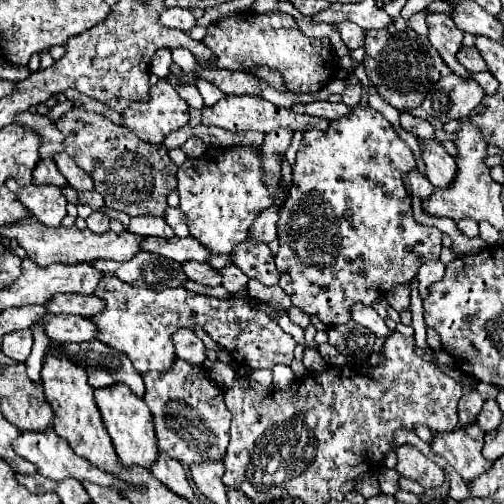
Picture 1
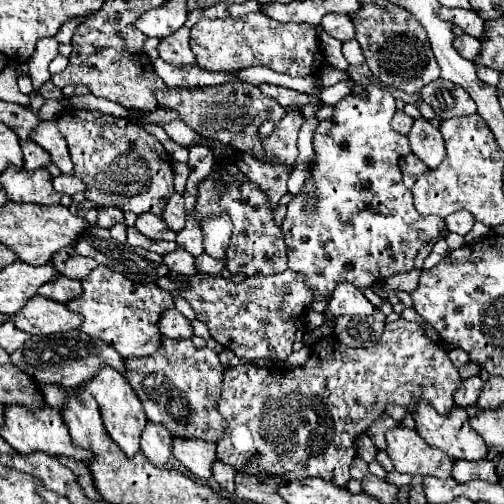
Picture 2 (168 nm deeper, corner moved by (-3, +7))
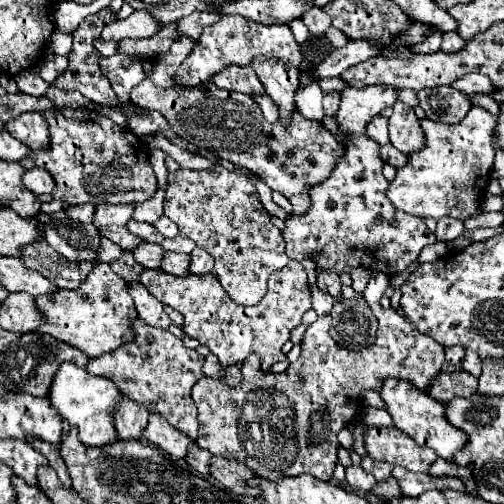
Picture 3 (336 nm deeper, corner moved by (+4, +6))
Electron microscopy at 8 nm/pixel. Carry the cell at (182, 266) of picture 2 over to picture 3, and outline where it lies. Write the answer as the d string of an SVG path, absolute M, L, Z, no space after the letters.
M143 243L137 249L133 249L133 255L137 257L137 263L141 263L145 269L159 269L165 251L157 243Z

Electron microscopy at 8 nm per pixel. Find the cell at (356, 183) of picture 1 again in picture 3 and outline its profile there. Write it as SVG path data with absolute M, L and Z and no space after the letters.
M369 85L365 89L347 87L341 91L341 105L333 119L343 135L345 153L333 173L321 185L309 189L309 209L303 215L289 215L285 219L283 237L289 259L309 259L317 269L333 269L337 273L351 273L365 265L373 273L393 275L405 271L423 247L437 241L423 219L393 209L387 197L389 181L383 177L385 163L379 153L381 145L365 135L365 125L385 107L391 107L395 99L397 89L389 85Z

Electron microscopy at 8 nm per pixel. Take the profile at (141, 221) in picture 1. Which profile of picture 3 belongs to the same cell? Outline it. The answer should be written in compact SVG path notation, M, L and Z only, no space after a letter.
M129 221L127 223L127 229L133 233L133 235L137 235L137 237L141 237L143 241L149 241L149 243L161 243L165 237L161 237L161 233L157 233L157 229L153 229L153 225L151 223L139 223L139 221Z

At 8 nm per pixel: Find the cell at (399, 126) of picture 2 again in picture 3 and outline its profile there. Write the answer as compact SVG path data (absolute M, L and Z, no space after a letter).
M377 115L373 121L367 125L367 135L375 139L379 145L389 145L389 131L387 131L387 117Z

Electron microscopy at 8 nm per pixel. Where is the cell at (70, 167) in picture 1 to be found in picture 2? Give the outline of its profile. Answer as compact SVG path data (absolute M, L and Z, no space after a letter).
M42 120L34 130L32 130L32 136L30 136L32 142L36 142L38 146L42 146L52 162L64 172L64 174L72 174L72 160L68 156L68 146L66 146L66 140L64 136L60 136L60 130L56 128L56 122L54 120Z

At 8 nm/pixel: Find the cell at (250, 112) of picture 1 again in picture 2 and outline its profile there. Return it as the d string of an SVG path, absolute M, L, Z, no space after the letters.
M226 82L220 86L194 88L194 90L160 88L160 92L154 92L154 96L160 108L176 112L182 118L182 122L190 126L196 134L210 140L218 140L220 144L232 146L238 152L246 152L260 162L266 162L266 154L262 148L262 140L258 138L258 126L264 120L276 120L284 116L284 108L276 104L276 100L268 100L268 96L264 96L252 84Z

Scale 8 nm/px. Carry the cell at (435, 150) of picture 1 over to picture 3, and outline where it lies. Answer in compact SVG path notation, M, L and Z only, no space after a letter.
M395 101L393 115L389 117L389 139L395 149L409 155L417 149L425 149L425 133L413 107L403 101Z

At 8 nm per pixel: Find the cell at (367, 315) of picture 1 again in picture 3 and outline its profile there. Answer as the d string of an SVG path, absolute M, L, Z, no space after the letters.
M317 271L319 273L319 277L317 277L317 287L321 289L321 291L325 291L325 293L329 293L333 299L343 299L341 297L341 279L339 279L339 275L335 273L335 271Z

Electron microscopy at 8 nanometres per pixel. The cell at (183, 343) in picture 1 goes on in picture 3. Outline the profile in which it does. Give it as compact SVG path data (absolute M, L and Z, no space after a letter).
M131 283L129 293L131 293L133 301L135 301L135 309L137 309L139 317L147 325L155 325L159 329L169 329L171 327L171 319L163 311L163 303L159 299L155 299L141 283Z

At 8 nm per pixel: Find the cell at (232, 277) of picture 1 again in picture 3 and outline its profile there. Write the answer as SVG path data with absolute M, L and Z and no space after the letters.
M167 251L165 259L161 263L161 269L171 275L187 275L189 273L189 255Z

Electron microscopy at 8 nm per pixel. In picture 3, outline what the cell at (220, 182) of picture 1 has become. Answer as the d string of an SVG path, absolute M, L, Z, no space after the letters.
M193 249L191 251L191 267L189 267L189 273L193 275L205 275L205 273L211 273L213 269L213 257L209 253L205 253L205 249Z

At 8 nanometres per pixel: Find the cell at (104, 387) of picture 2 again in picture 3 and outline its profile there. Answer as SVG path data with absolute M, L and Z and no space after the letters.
M63 363L55 375L55 381L49 391L51 405L59 411L63 419L71 425L79 427L79 439L85 445L103 447L117 441L117 429L113 429L113 409L117 409L117 401L121 401L121 391L113 385L113 381L105 377L95 377L87 369Z

